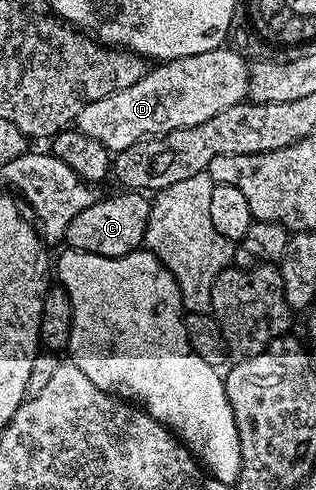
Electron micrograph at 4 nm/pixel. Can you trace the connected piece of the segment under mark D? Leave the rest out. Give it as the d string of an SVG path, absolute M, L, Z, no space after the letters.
M230 46L214 48L205 54L189 54L185 58L164 60L156 63L141 78L141 82L133 82L133 86L125 86L125 90L117 90L105 98L97 98L97 102L89 102L85 110L81 110L77 121L79 131L89 134L89 138L97 138L101 146L114 154L146 140L148 136L164 136L178 128L201 126L201 122L209 122L213 114L221 114L221 110L229 110L229 106L237 106L248 99L251 86L249 64L244 57L236 54Z

